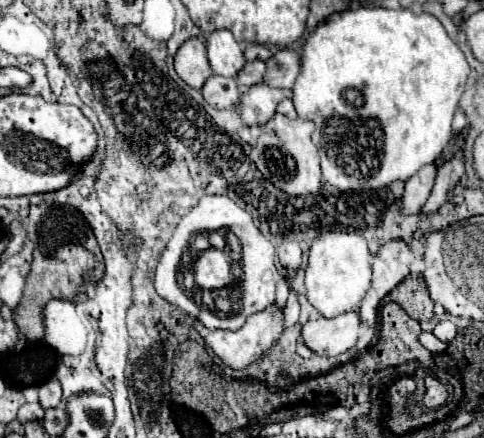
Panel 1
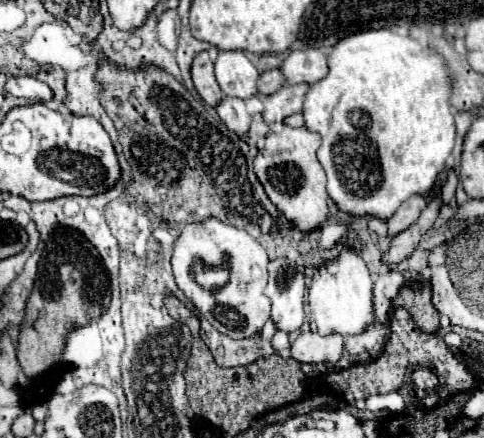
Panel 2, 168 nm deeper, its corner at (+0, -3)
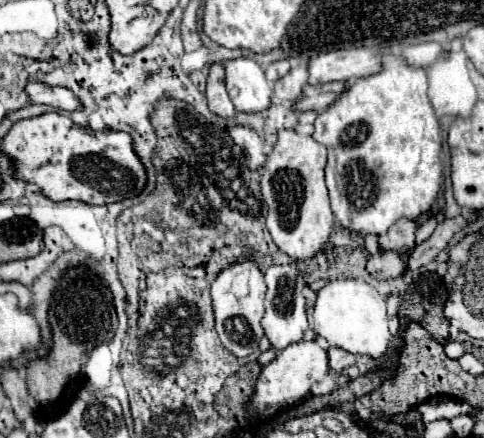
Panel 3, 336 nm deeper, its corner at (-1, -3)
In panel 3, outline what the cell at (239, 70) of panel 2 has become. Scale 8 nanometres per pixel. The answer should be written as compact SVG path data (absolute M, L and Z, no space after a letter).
M248 57L226 65L226 89L236 111L258 113L270 107L272 83L268 83L262 67Z

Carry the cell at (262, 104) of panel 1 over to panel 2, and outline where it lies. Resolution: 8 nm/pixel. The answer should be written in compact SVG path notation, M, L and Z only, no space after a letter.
M285 85L277 93L263 99L263 119L265 123L281 123L287 115L299 113L303 105L303 95L309 85Z

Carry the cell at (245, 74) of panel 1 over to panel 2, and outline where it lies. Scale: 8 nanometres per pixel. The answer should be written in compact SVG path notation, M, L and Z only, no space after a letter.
M279 69L265 71L265 73L261 73L259 79L257 79L259 93L263 93L263 95L271 95L271 93L275 93L277 89L281 89L283 85L285 85L285 77L281 75Z

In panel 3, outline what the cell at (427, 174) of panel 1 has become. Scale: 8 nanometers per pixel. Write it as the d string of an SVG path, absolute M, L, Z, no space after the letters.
M396 221L386 235L378 239L380 251L396 251L398 255L408 255L414 249L416 223L414 221Z

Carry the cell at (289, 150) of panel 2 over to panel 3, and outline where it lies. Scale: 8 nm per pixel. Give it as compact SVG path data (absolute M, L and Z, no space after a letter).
M282 129L278 143L262 169L262 195L268 205L266 229L276 247L292 259L312 259L318 255L334 229L330 197L324 183L326 147L312 137Z

